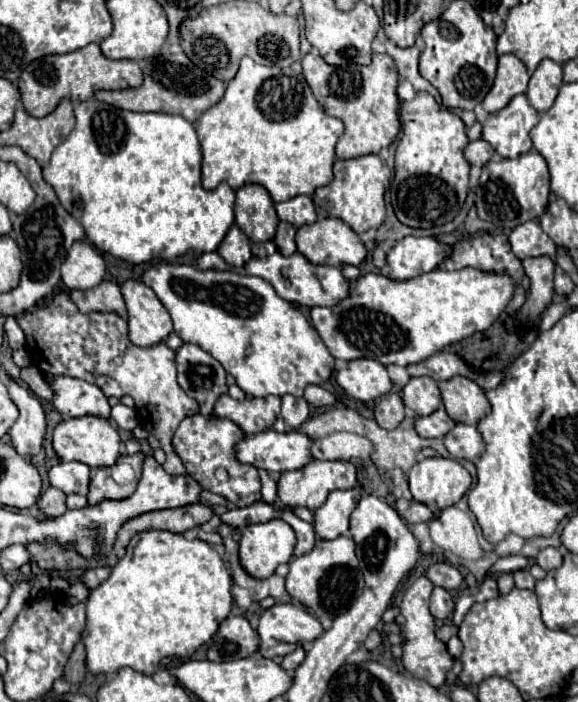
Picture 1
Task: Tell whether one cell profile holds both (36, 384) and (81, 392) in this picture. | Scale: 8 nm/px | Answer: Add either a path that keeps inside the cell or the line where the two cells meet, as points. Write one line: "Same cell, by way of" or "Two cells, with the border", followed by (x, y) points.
Two cells, with the border (43, 374), (44, 381), (46, 382), (46, 385), (48, 385), (49, 390), (52, 392), (52, 398), (49, 401)

